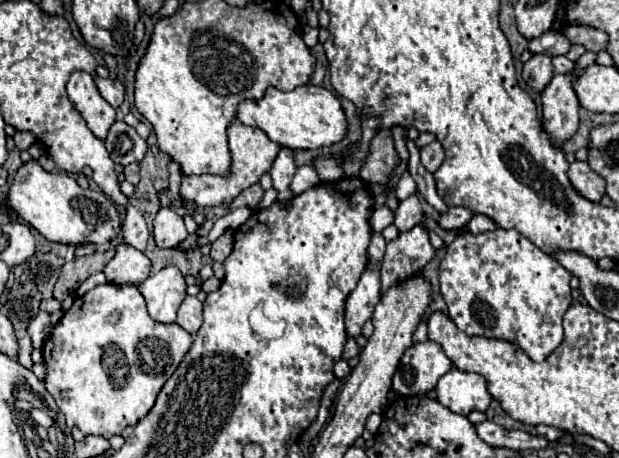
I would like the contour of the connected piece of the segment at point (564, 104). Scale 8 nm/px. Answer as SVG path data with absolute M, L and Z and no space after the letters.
M555 75L541 93L543 121L541 127L549 135L553 147L563 147L579 129L579 99L573 91L573 75Z

